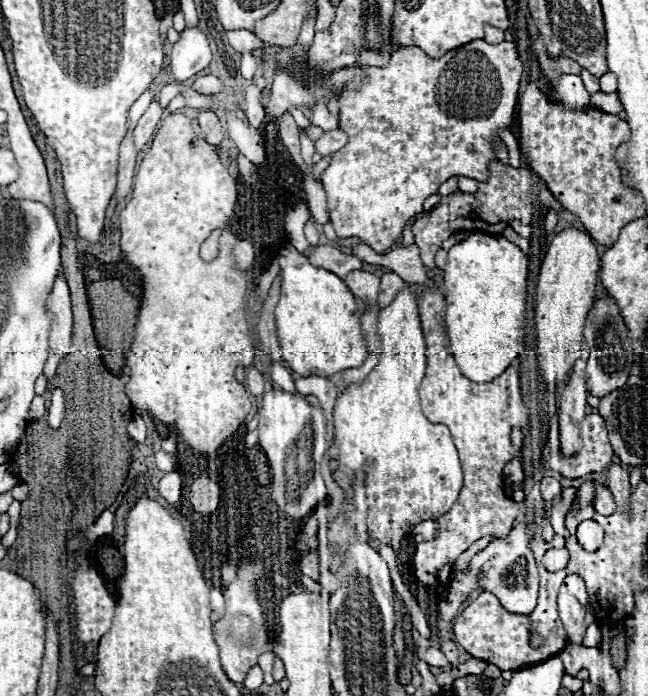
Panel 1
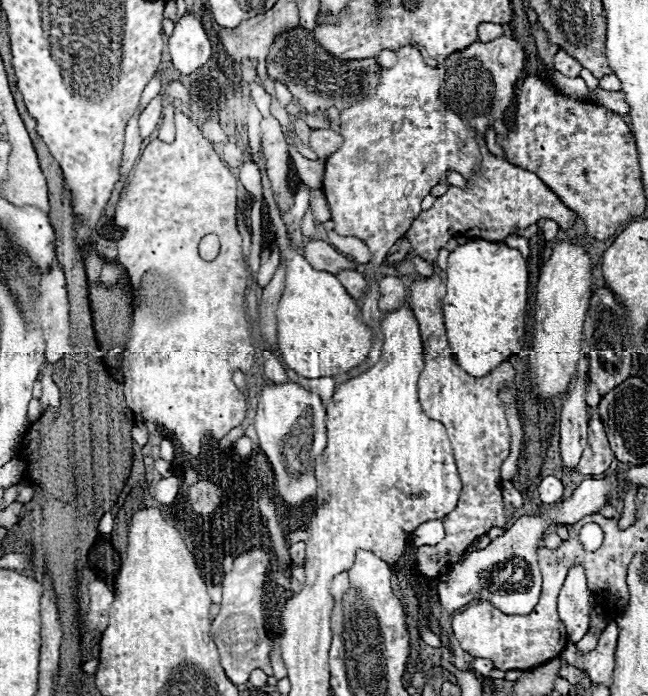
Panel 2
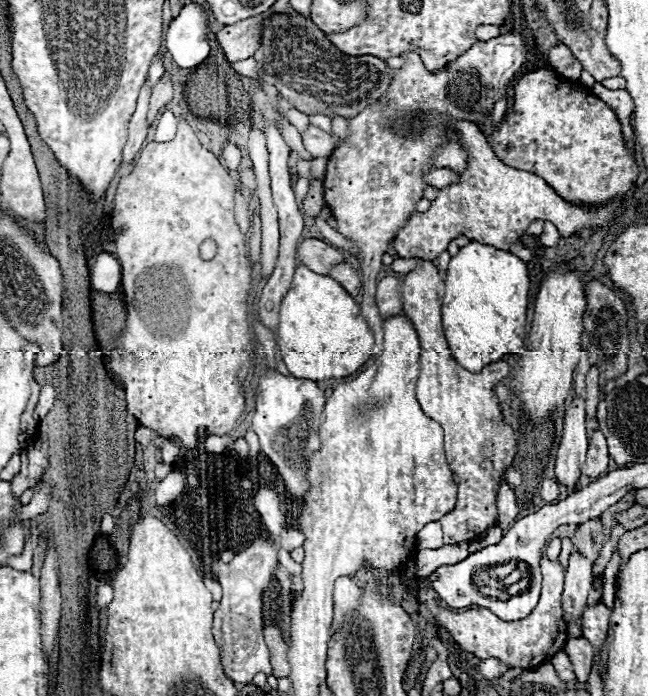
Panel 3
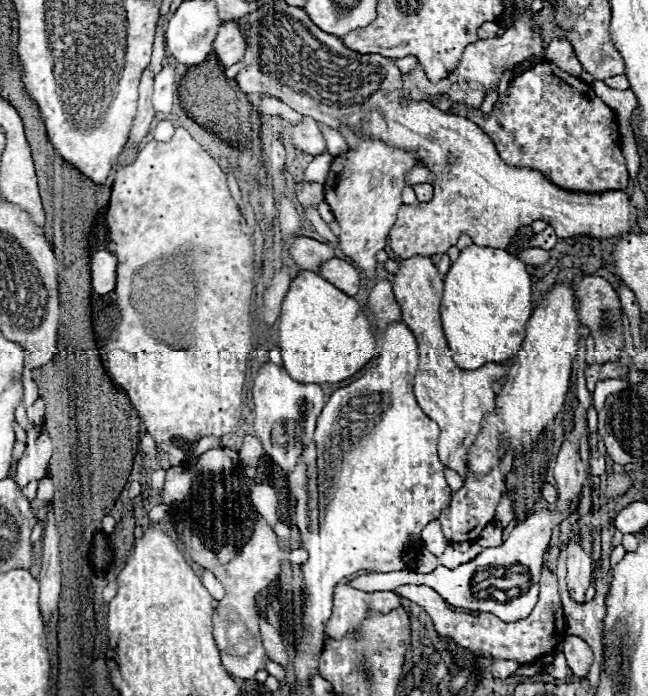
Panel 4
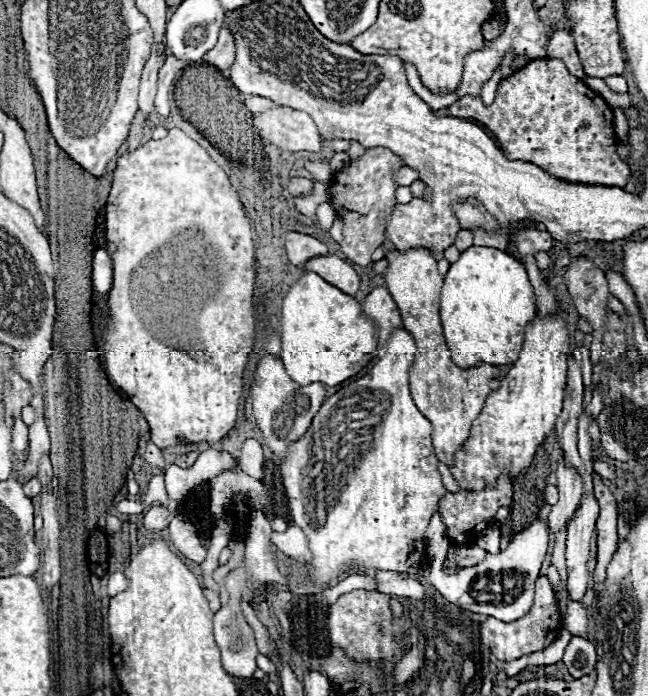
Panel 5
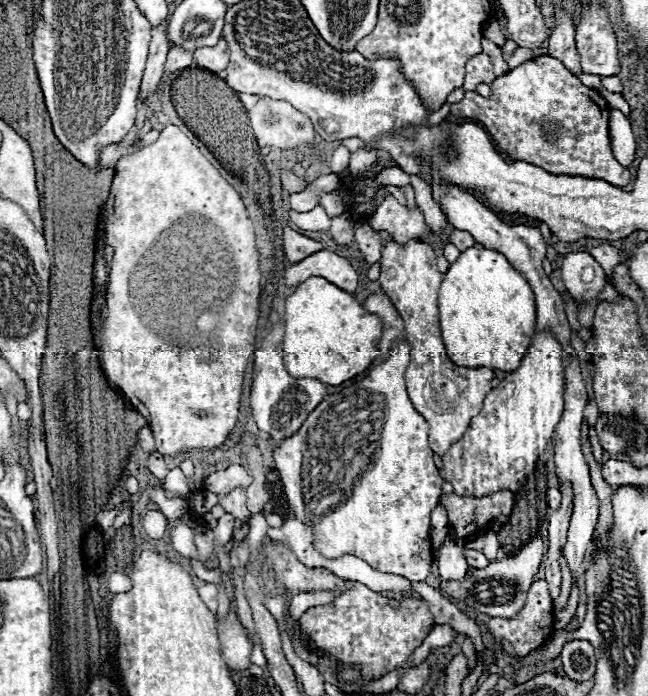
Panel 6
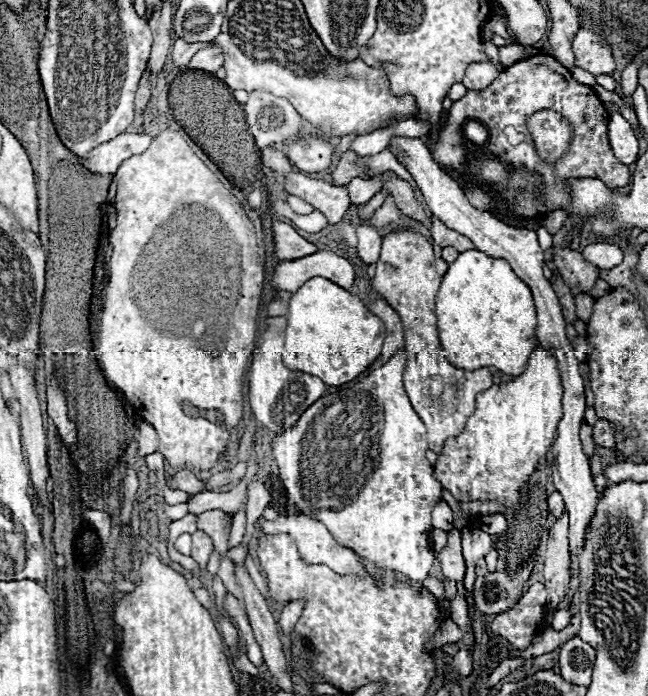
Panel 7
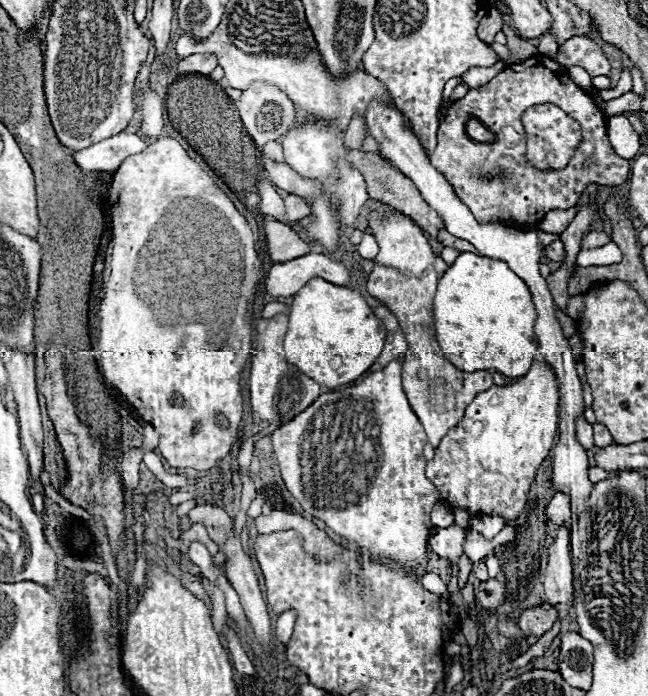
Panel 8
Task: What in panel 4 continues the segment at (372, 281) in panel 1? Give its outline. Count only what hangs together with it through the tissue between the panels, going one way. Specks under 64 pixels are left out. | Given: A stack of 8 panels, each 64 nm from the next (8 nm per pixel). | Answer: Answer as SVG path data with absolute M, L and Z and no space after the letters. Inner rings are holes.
M332 258L328 262L322 264L320 276L324 276L326 280L334 282L334 286L338 286L342 292L346 292L348 296L354 296L358 292L358 286L360 286L360 274L354 266L350 266L348 262L344 260L338 260L338 258Z

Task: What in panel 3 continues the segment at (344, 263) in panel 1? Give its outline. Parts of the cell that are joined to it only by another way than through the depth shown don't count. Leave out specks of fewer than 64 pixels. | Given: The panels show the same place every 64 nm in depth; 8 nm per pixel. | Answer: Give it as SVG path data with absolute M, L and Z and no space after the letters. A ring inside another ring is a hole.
M308 238L298 246L298 260L318 274L328 274L332 266L346 262L334 246L316 238Z

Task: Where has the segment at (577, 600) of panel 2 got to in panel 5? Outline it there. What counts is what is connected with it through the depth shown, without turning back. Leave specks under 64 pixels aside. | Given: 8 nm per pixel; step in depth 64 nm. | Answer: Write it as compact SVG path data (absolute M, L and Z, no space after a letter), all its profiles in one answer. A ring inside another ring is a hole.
M582 496L576 510L576 520L568 526L566 540L566 566L568 566L568 592L572 600L582 600L590 584L588 574L588 544L598 518L598 502L594 496Z

